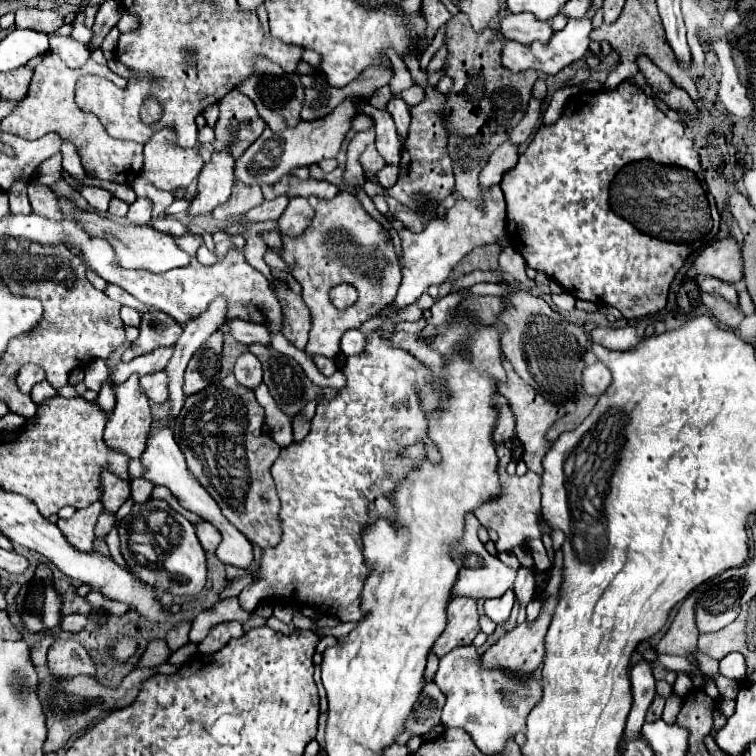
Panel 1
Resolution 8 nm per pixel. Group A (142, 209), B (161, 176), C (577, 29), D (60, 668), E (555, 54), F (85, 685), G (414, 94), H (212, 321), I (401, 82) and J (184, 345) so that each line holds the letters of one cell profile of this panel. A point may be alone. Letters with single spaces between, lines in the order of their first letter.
A
B
C E
D
F
G
H J
I

